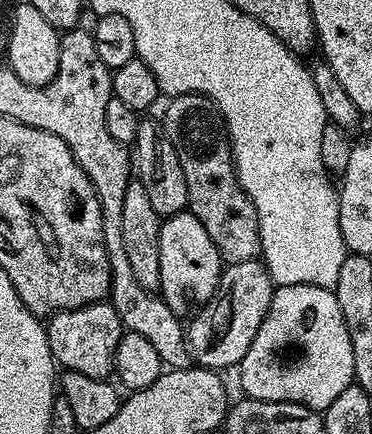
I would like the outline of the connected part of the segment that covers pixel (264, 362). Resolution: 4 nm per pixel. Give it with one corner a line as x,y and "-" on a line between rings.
279,285
274,288
271,307
247,355
243,355
239,366
241,389
246,398
265,401
290,401
306,405
309,409
323,411
343,395
347,386
354,384
351,338
347,335
347,323
343,323
343,311
339,311
339,299
333,289
318,285

